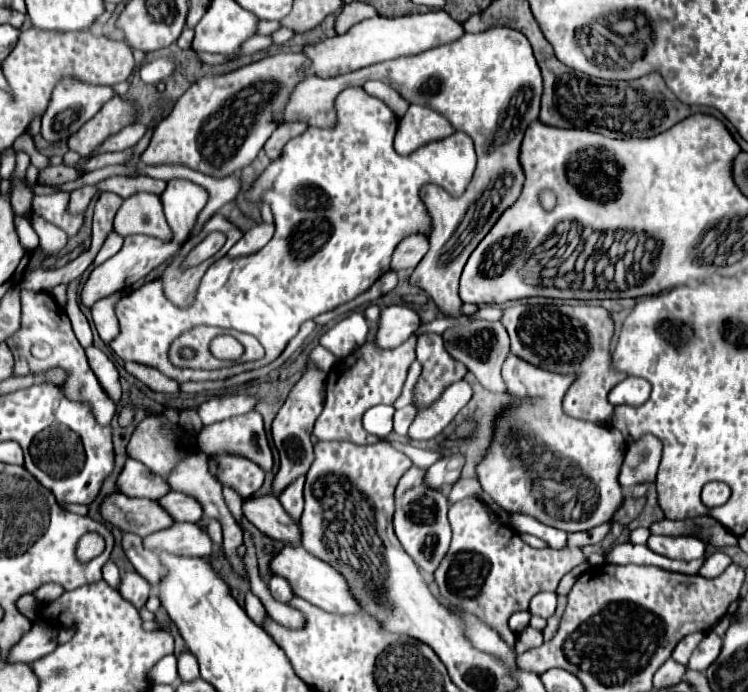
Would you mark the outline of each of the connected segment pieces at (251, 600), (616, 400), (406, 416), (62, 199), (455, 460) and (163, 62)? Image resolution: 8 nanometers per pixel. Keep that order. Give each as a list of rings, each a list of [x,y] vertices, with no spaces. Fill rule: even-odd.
[[[252,591],[246,595],[246,613],[248,613],[248,617],[250,617],[256,625],[264,627],[264,621],[266,621],[266,609],[264,609],[264,605],[260,603],[260,599],[258,599]]]
[[[626,377],[620,381],[608,395],[608,401],[614,405],[642,405],[650,397],[650,383],[640,377]]]
[[[412,407],[398,409],[398,411],[394,413],[394,431],[396,431],[398,435],[406,435],[408,425],[414,421],[414,417],[416,417],[416,411],[414,411]]]
[[[58,191],[58,193],[54,193],[54,195],[36,195],[34,201],[32,201],[32,211],[34,211],[34,213],[42,215],[46,221],[50,221],[50,223],[54,223],[56,227],[64,229],[68,235],[76,235],[76,233],[80,231],[84,219],[82,219],[82,215],[70,215],[70,213],[66,211],[66,207],[68,207],[68,193],[66,193],[66,191]]]
[[[460,453],[444,455],[426,469],[426,485],[434,489],[446,489],[446,483],[454,485],[460,479],[462,465],[464,465],[464,457]]]
[[[162,57],[162,59],[154,59],[154,61],[148,61],[148,63],[142,63],[138,73],[140,73],[140,79],[144,83],[152,85],[152,83],[158,83],[164,77],[172,75],[172,71],[174,71],[174,61]]]

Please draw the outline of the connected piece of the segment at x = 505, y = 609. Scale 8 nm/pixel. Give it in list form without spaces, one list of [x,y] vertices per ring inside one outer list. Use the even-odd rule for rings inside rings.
[[[466,497],[454,503],[448,511],[448,519],[452,525],[452,545],[434,573],[440,595],[444,601],[450,601],[458,609],[494,627],[494,631],[498,631],[498,635],[502,635],[510,647],[516,643],[516,635],[508,627],[510,615],[516,611],[526,611],[536,593],[556,591],[558,581],[570,569],[586,561],[580,547],[600,543],[610,531],[610,523],[602,523],[590,531],[570,533],[566,551],[548,547],[534,549],[526,545],[510,527],[492,523],[484,503],[478,497]]]

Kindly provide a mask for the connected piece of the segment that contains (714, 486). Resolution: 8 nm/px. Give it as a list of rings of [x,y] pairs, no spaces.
[[[718,481],[706,483],[701,492],[701,500],[708,509],[724,505],[728,501],[728,497],[730,497],[730,487],[726,483],[718,483]]]

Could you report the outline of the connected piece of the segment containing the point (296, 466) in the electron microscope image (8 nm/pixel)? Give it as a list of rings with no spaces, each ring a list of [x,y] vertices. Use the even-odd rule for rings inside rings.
[[[308,367],[306,373],[302,375],[302,379],[294,385],[294,389],[290,391],[286,403],[282,405],[282,409],[278,411],[276,419],[272,421],[272,439],[274,445],[278,449],[280,455],[280,467],[278,473],[274,475],[272,481],[272,493],[280,495],[290,483],[294,483],[294,479],[298,479],[298,475],[308,473],[312,461],[314,461],[314,449],[312,449],[312,427],[316,417],[322,413],[322,405],[324,405],[324,381],[326,381],[326,373]]]

